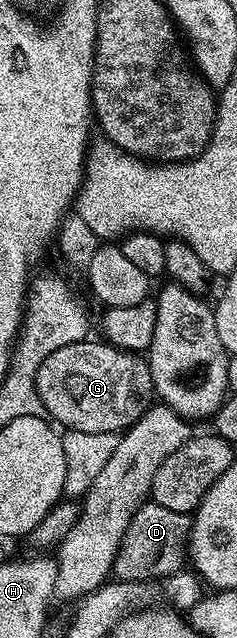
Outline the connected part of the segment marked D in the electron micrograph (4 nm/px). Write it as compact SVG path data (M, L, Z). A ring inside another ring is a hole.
M146 500L133 515L115 556L113 577L117 581L150 582L180 572L189 549L192 518L181 511L169 511L153 500Z

